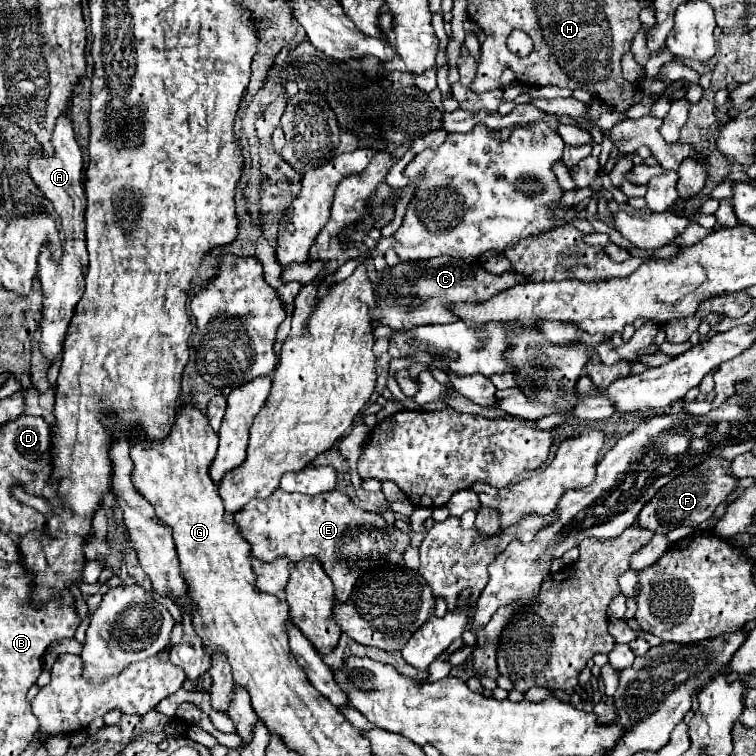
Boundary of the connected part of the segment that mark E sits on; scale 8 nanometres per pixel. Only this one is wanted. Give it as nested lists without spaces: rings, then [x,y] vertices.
[[[275,489],[269,499],[253,499],[233,515],[243,537],[253,545],[253,557],[271,563],[287,557],[297,563],[303,557],[315,557],[335,585],[335,599],[347,603],[359,577],[379,563],[403,563],[403,553],[411,545],[407,533],[389,527],[377,513],[357,507],[345,493],[331,491],[315,497],[285,493]]]

